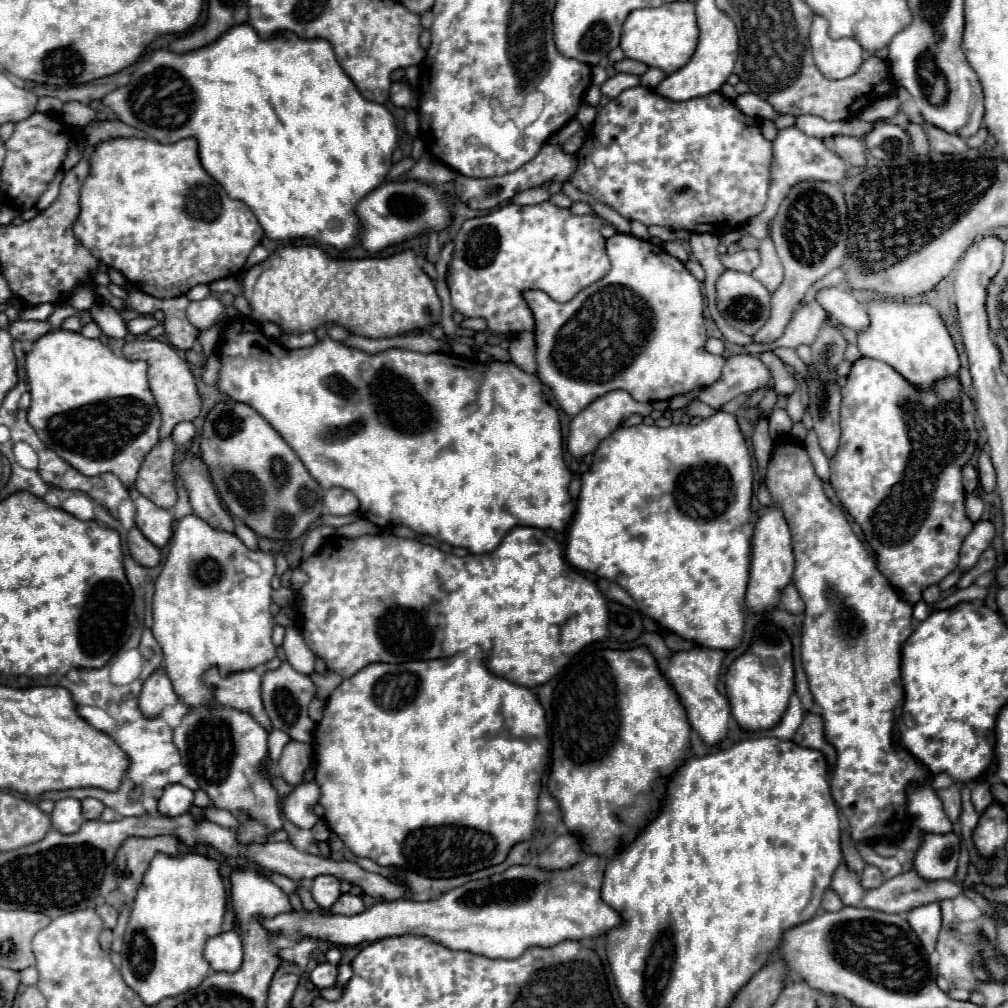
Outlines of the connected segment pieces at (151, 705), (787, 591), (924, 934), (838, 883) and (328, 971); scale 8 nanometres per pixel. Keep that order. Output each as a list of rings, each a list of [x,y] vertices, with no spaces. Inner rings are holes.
[[[160,669],[156,673],[152,673],[146,683],[144,683],[144,689],[138,697],[138,707],[142,711],[142,715],[146,719],[156,719],[162,715],[164,707],[168,705],[176,705],[178,703],[178,697],[172,689],[172,683],[168,679],[168,675]]]
[[[792,581],[784,587],[784,591],[782,591],[782,595],[780,595],[780,605],[782,605],[786,611],[790,611],[790,613],[800,613],[800,611],[804,609],[802,597],[800,597],[800,593],[798,593],[798,589],[794,587]]]
[[[926,903],[926,905],[914,907],[906,915],[908,915],[910,927],[916,931],[926,951],[932,951],[940,931],[940,903]]]
[[[842,861],[842,865],[836,869],[834,877],[832,877],[832,885],[830,885],[838,895],[840,899],[844,901],[844,905],[860,905],[860,899],[864,895],[864,889],[860,885],[860,879],[858,875]]]
[[[320,963],[312,973],[310,973],[310,981],[318,987],[318,989],[326,989],[332,987],[336,981],[336,965],[332,963]]]

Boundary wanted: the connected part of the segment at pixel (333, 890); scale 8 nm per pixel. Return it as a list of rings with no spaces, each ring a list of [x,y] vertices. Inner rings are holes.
[[[332,875],[314,877],[314,881],[312,881],[312,897],[322,909],[330,911],[332,903],[340,897],[340,881],[336,877],[332,877]]]

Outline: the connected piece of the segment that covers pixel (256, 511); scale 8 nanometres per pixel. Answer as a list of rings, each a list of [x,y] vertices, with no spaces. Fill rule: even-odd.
[[[232,399],[220,401],[206,417],[202,429],[202,459],[206,461],[212,481],[226,503],[228,511],[246,523],[254,533],[264,535],[276,541],[292,541],[306,533],[310,523],[314,523],[322,515],[322,487],[316,479],[306,471],[304,463],[298,455],[288,447],[288,443],[270,427],[266,419],[262,419],[252,407],[244,403],[236,403]]]

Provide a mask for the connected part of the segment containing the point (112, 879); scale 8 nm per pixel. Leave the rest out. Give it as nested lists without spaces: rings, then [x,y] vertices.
[[[158,835],[158,837],[128,837],[122,847],[118,849],[114,861],[108,865],[106,873],[104,873],[104,879],[102,879],[102,885],[100,885],[100,895],[104,897],[104,901],[108,905],[112,905],[114,909],[122,909],[124,905],[132,903],[134,897],[136,897],[136,889],[140,887],[142,883],[142,877],[152,861],[152,857],[158,853],[158,851],[164,851],[168,855],[176,855],[178,853],[178,837],[176,835]]]

